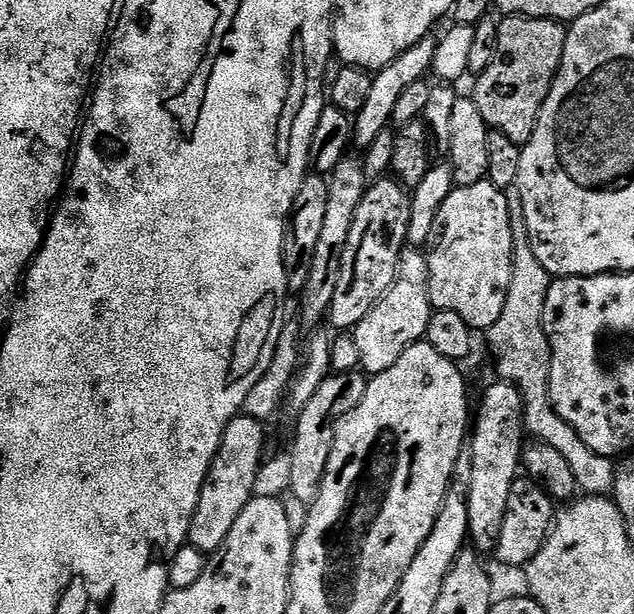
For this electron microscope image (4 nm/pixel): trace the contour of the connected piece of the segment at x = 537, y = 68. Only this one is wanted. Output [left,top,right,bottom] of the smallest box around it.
[473,17,567,148]

